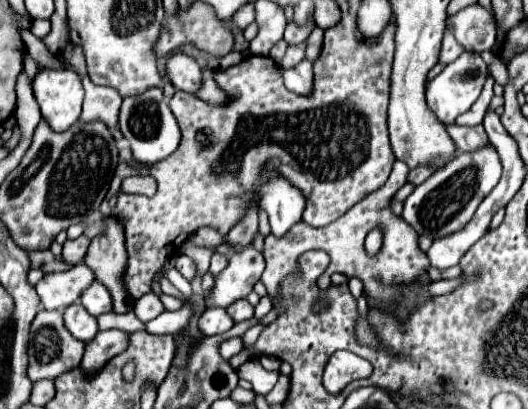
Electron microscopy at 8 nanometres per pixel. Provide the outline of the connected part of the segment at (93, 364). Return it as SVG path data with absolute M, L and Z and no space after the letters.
M123 330L97 332L93 342L85 346L81 368L85 368L87 372L93 372L97 370L97 366L103 366L109 358L127 350L127 346L129 346L129 332L123 332Z

